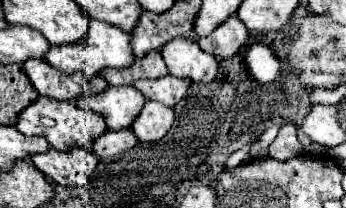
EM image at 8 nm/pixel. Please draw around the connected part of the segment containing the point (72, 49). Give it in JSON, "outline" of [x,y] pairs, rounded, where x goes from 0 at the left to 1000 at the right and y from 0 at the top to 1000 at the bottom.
{"outline":[[[260,91],[254,168],[237,197],[197,207],[197,216],[150,216],[133,255],[133,293],[162,332],[179,332],[185,351],[237,341],[254,370],[272,370],[301,322],[370,322],[382,313],[382,284],[387,264],[376,236],[376,159],[283,91]]]}

